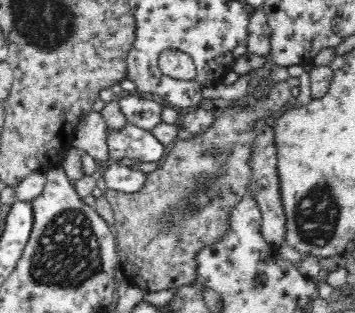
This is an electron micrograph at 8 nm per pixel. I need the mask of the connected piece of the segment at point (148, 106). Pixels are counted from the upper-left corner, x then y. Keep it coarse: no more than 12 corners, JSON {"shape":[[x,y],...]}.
{"shape":[[131,94],[117,98],[128,124],[150,131],[162,106]]}

